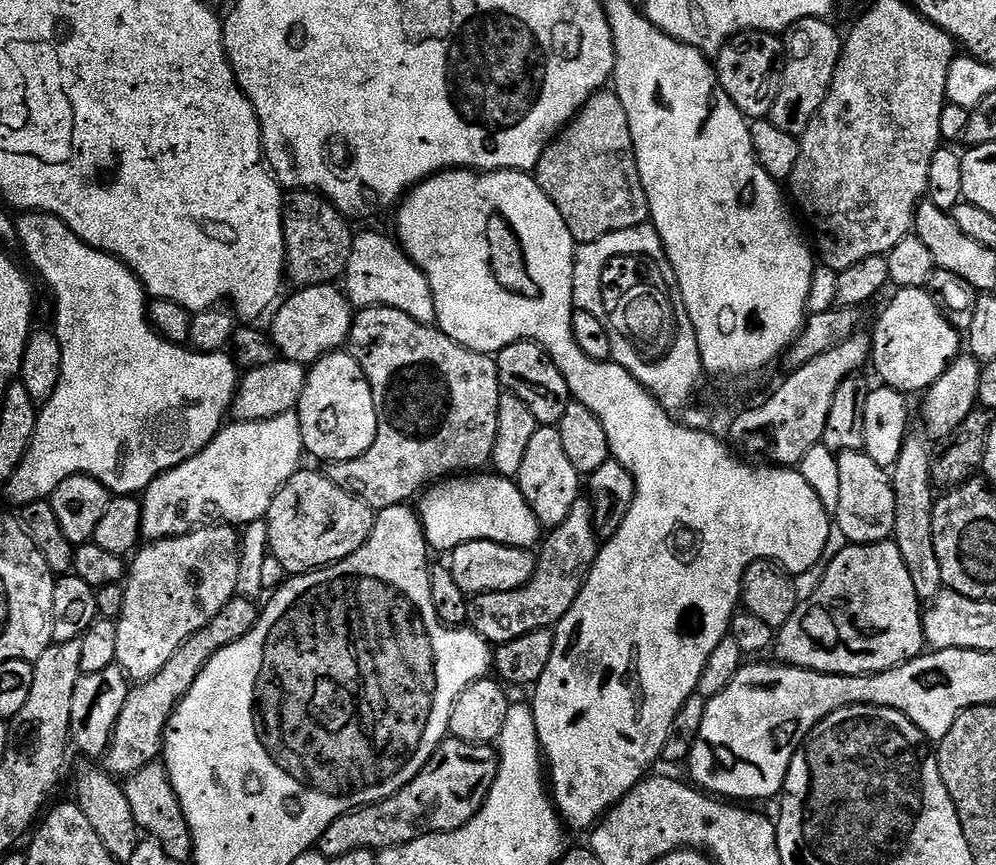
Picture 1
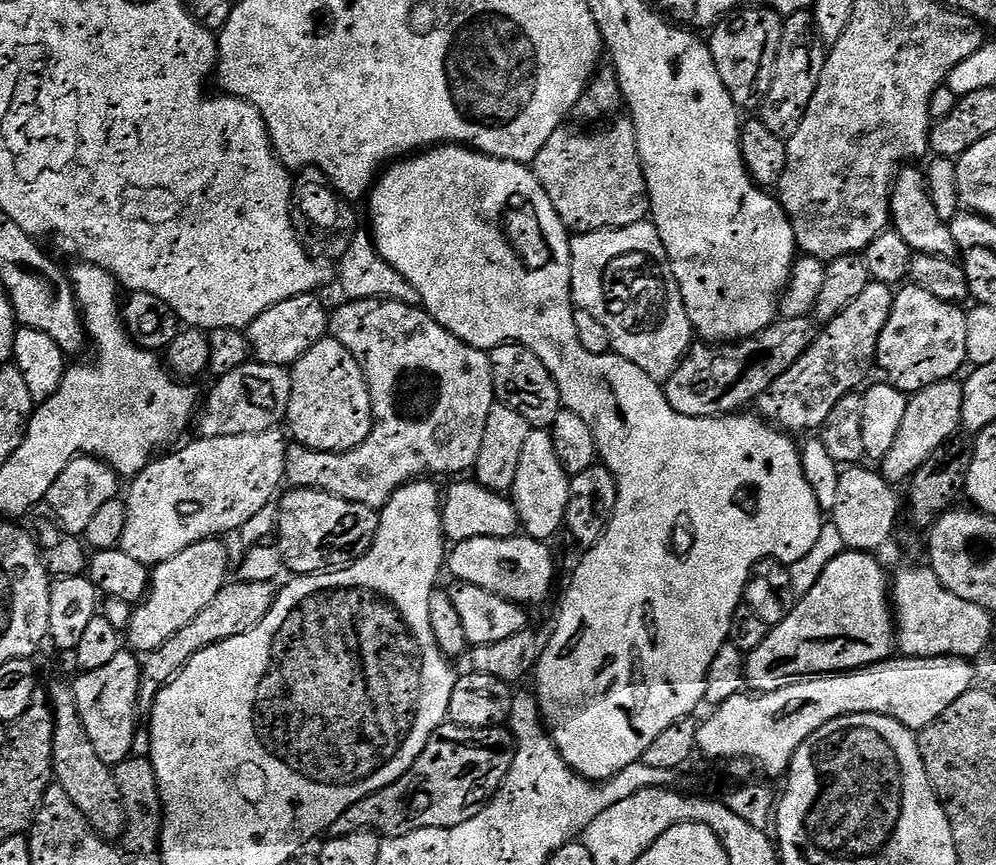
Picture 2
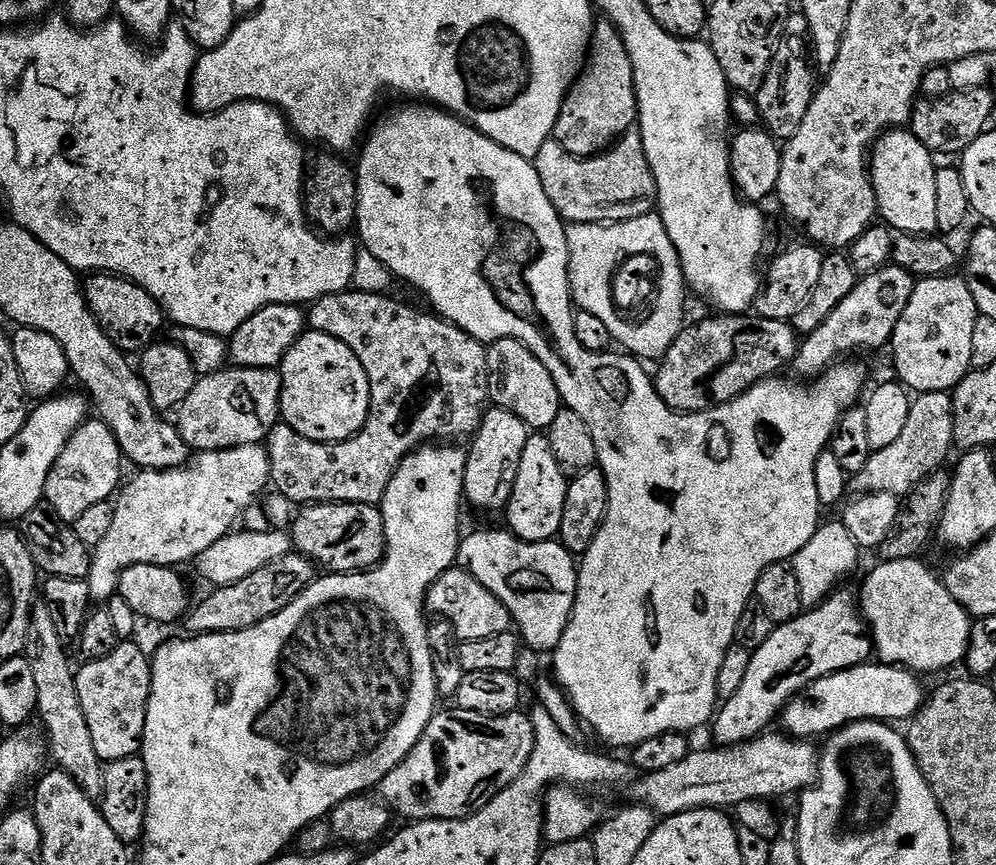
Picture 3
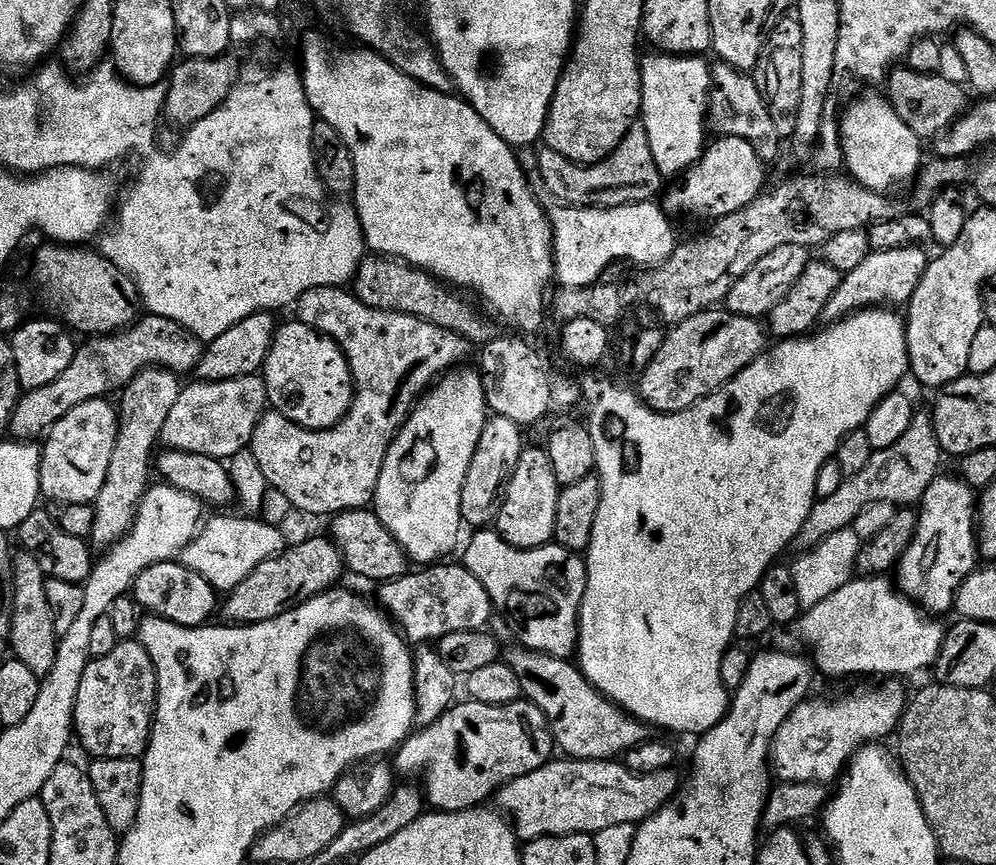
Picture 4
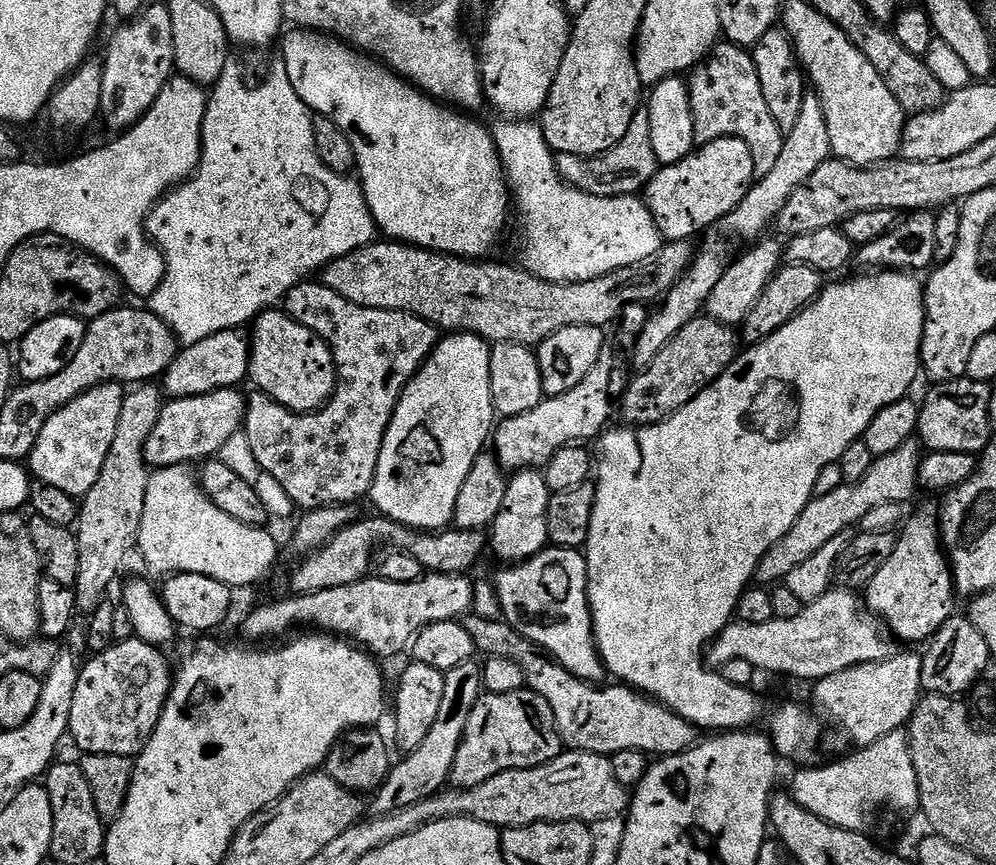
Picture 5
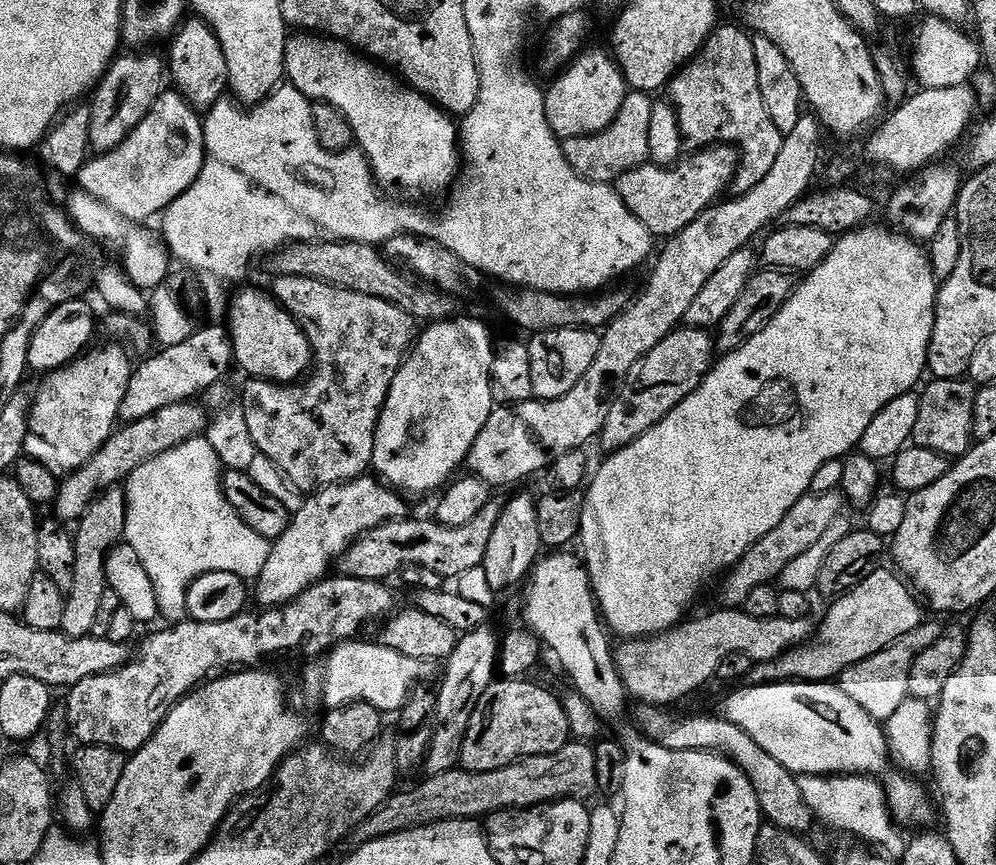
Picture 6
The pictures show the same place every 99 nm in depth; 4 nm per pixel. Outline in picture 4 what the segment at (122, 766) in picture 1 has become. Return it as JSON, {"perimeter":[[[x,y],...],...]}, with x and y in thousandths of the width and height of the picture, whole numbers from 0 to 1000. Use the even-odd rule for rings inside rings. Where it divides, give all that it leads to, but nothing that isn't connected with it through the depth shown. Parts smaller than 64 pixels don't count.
{"perimeter":[[[328,618],[313,620],[302,629],[286,632],[275,645],[263,650],[263,654],[255,658],[239,677],[228,686],[223,698],[223,708],[230,712],[237,724],[267,719],[271,714],[279,714],[290,703],[305,698],[311,691],[332,684],[338,679],[341,665],[346,665],[345,646]]]}

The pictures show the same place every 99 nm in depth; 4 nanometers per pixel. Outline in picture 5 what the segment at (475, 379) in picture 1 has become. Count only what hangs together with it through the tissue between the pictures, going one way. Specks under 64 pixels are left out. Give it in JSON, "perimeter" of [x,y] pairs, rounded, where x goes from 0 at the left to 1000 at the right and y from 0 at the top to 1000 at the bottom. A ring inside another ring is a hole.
{"perimeter":[[[323,326],[295,331],[286,340],[283,356],[331,400],[337,420],[337,450],[333,459],[316,476],[292,476],[264,453],[254,452],[254,458],[250,457],[247,462],[243,498],[250,508],[264,549],[277,554],[283,566],[291,571],[298,588],[330,587],[333,583],[356,584],[356,578],[364,573],[366,577],[372,570],[380,525],[384,520],[386,503],[392,492],[400,460],[437,402],[440,382],[432,372],[407,361],[359,354],[343,345],[343,340],[335,340],[335,335]]]}

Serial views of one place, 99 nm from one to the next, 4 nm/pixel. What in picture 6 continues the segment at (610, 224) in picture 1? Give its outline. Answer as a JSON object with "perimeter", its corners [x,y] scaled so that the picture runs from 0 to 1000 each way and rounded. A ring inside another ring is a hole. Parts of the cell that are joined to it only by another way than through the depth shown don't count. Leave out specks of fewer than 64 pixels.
{"perimeter":[[[632,105],[611,148],[594,157],[572,158],[565,163],[568,187],[572,187],[580,202],[592,210],[617,214],[624,206],[624,201],[652,188],[653,136],[656,133],[656,112],[649,106]]]}

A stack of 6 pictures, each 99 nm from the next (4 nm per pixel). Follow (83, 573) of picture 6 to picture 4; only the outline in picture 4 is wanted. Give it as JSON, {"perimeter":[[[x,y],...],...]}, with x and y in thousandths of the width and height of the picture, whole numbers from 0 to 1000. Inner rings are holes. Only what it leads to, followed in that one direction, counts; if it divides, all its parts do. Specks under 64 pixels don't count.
{"perimeter":[[[148,425],[119,454],[120,496],[114,511],[114,526],[110,528],[106,557],[102,557],[102,566],[94,580],[94,608],[90,624],[97,635],[111,634],[128,617],[135,603],[139,585],[151,563],[149,549],[155,546],[155,524],[161,513],[163,492],[167,492],[167,483],[179,465],[183,447],[181,439],[182,436],[169,425]]]}

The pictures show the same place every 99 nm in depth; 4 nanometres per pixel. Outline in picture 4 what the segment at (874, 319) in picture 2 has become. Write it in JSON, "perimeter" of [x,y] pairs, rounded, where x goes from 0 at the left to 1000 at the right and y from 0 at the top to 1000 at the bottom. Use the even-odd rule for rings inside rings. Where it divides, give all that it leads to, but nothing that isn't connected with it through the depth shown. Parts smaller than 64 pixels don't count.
{"perimeter":[[[924,284],[872,291],[869,303],[864,303],[858,312],[844,318],[841,335],[837,335],[837,345],[829,349],[826,369],[838,372],[857,361],[866,361],[869,356],[911,353],[918,335],[922,335],[922,326],[926,326],[934,304],[934,296],[928,291],[931,290]]]}

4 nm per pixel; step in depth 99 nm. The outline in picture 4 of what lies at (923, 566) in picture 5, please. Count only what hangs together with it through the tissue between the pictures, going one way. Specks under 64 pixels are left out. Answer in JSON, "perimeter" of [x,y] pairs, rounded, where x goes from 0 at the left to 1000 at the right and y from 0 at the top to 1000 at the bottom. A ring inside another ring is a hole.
{"perimeter":[[[945,548],[922,584],[922,608],[898,661],[903,683],[933,710],[956,708],[966,673],[982,655],[982,573],[963,549]]]}

